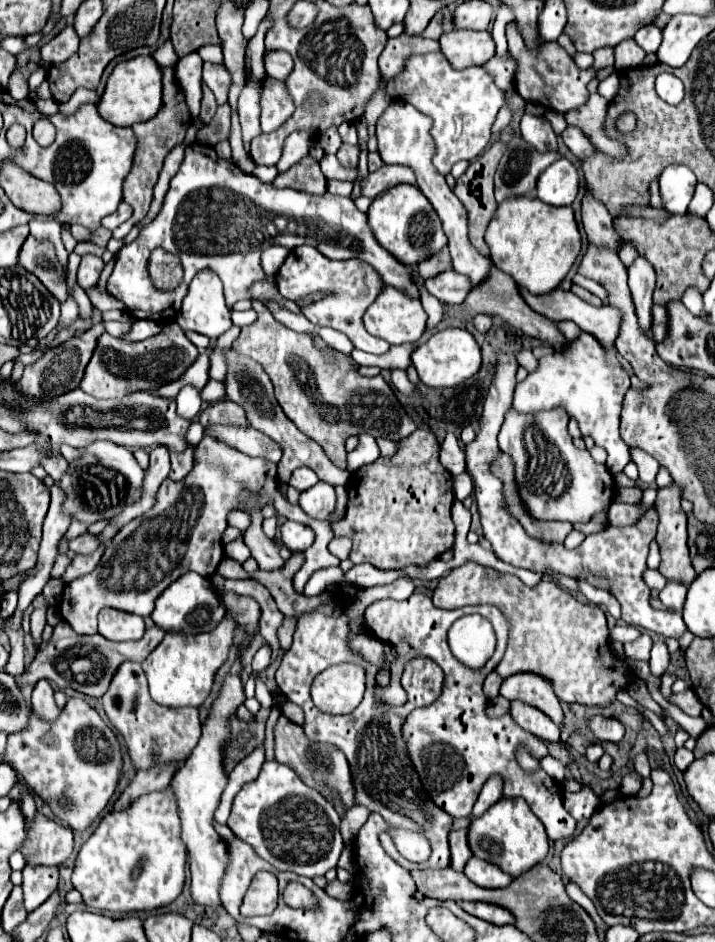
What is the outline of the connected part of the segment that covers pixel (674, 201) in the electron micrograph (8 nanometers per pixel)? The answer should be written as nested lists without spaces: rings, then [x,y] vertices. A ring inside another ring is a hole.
[[[670,164],[660,174],[660,196],[664,210],[670,214],[686,214],[696,186],[694,172],[684,164]]]

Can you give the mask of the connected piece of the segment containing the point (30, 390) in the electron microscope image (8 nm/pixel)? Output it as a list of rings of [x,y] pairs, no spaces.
[[[96,322],[90,330],[86,330],[82,336],[74,336],[70,338],[68,342],[56,346],[56,348],[50,348],[42,360],[38,360],[36,364],[32,366],[26,366],[24,368],[24,374],[22,378],[18,380],[18,388],[22,390],[22,394],[28,394],[28,396],[34,396],[34,398],[52,398],[52,396],[58,396],[58,394],[64,394],[68,390],[74,390],[82,376],[84,376],[84,368],[86,364],[90,362],[92,358],[92,352],[98,344],[98,336],[104,332],[104,324],[102,322]]]

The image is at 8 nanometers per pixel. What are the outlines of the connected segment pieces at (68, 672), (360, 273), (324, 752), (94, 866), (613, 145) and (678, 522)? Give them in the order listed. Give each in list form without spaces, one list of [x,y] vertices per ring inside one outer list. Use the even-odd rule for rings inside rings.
[[[152,626],[150,630],[146,630],[146,634],[140,640],[130,640],[130,642],[110,642],[100,634],[94,636],[80,636],[74,630],[60,630],[60,638],[56,638],[56,646],[54,646],[54,654],[50,654],[50,662],[32,662],[30,668],[18,678],[18,682],[36,682],[36,680],[54,680],[52,676],[58,676],[58,684],[62,682],[62,688],[74,688],[86,696],[94,696],[94,698],[102,698],[110,686],[110,680],[114,678],[118,666],[126,660],[132,662],[144,662],[146,656],[158,646],[158,642],[164,638],[164,630],[160,630],[158,626]],[[82,658],[82,674],[78,676],[72,668],[76,664],[76,660]],[[88,664],[88,670],[86,666]],[[62,666],[62,672],[60,672]],[[84,678],[84,680],[80,680]]]
[[[304,244],[304,246],[290,250],[288,258],[276,272],[276,284],[280,288],[280,294],[292,302],[298,302],[318,290],[324,290],[326,298],[322,298],[320,302],[310,302],[306,306],[300,306],[300,312],[312,324],[330,326],[334,330],[344,332],[350,338],[350,342],[354,344],[354,348],[358,348],[358,350],[364,350],[370,354],[386,354],[388,352],[390,344],[382,338],[374,338],[372,334],[368,334],[362,324],[362,316],[364,316],[366,308],[376,300],[376,296],[384,288],[380,274],[370,264],[366,264],[358,258],[332,262],[326,256],[318,254],[318,250],[314,250],[312,246]]]
[[[284,716],[278,718],[274,736],[276,736],[276,760],[280,764],[294,768],[296,774],[302,778],[302,782],[316,788],[330,802],[334,802],[334,794],[338,794],[344,810],[350,810],[354,806],[354,784],[352,784],[352,776],[350,776],[350,764],[348,764],[346,756],[342,754],[342,750],[338,750],[332,744],[322,744],[322,742],[310,740],[304,734],[302,726],[290,722]]]
[[[170,788],[162,792],[154,792],[148,796],[138,798],[128,810],[124,812],[108,812],[96,832],[88,838],[88,842],[80,848],[76,868],[72,874],[74,888],[82,894],[84,904],[98,910],[108,912],[140,912],[140,910],[154,910],[160,906],[172,904],[184,886],[184,864],[186,864],[186,846],[180,838],[180,822],[176,812],[174,794]],[[140,858],[146,858],[142,864],[142,872],[138,878],[132,878],[132,870]]]
[[[590,94],[588,102],[582,108],[568,112],[568,124],[578,126],[586,136],[590,136],[592,144],[598,150],[602,150],[604,154],[608,154],[612,158],[624,158],[626,146],[622,142],[610,140],[602,130],[604,118],[606,118],[606,108],[608,108],[608,100],[604,100],[600,94]]]
[[[672,482],[670,486],[666,488],[658,488],[658,498],[656,498],[656,510],[660,514],[660,524],[658,524],[658,546],[660,546],[660,556],[662,556],[662,562],[660,562],[660,572],[672,580],[672,582],[686,582],[686,586],[694,580],[696,572],[692,568],[692,562],[690,562],[690,552],[688,552],[688,532],[686,532],[686,512],[682,510],[680,506],[680,500],[682,500],[682,488]]]

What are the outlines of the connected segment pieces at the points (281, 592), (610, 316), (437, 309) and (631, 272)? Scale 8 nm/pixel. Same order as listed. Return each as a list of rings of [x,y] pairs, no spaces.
[[[294,552],[290,556],[290,560],[286,562],[286,566],[278,568],[278,570],[256,570],[252,572],[250,577],[258,582],[264,582],[264,586],[272,592],[280,612],[284,616],[302,616],[306,612],[310,612],[312,608],[326,604],[328,602],[328,594],[326,596],[316,596],[316,598],[308,598],[308,596],[300,596],[296,594],[294,586],[292,586],[292,578],[298,572],[298,566],[304,564],[304,554],[302,552]]]
[[[520,288],[520,292],[522,292],[524,300],[528,302],[528,306],[530,306],[532,310],[536,310],[538,314],[546,316],[548,320],[552,320],[552,322],[574,320],[582,330],[594,334],[594,336],[602,342],[602,346],[614,348],[614,340],[618,338],[618,334],[620,334],[620,324],[622,324],[622,312],[620,312],[616,306],[612,306],[612,304],[602,304],[602,306],[596,308],[596,306],[584,302],[582,298],[578,298],[576,294],[566,292],[566,290],[562,290],[562,288],[556,288],[554,292],[544,294],[544,296],[532,296],[526,288]]]
[[[416,276],[416,284],[420,286],[422,306],[424,306],[426,314],[428,314],[428,324],[426,324],[426,328],[428,328],[428,330],[432,330],[432,328],[436,328],[436,326],[440,324],[440,320],[442,320],[442,314],[444,314],[442,304],[440,304],[434,296],[430,296],[430,294],[426,294],[426,292],[424,292],[424,288],[422,288],[422,280],[420,280],[418,276]]]
[[[642,256],[628,268],[628,286],[632,294],[632,302],[638,316],[638,326],[652,336],[652,292],[654,292],[654,268]]]

